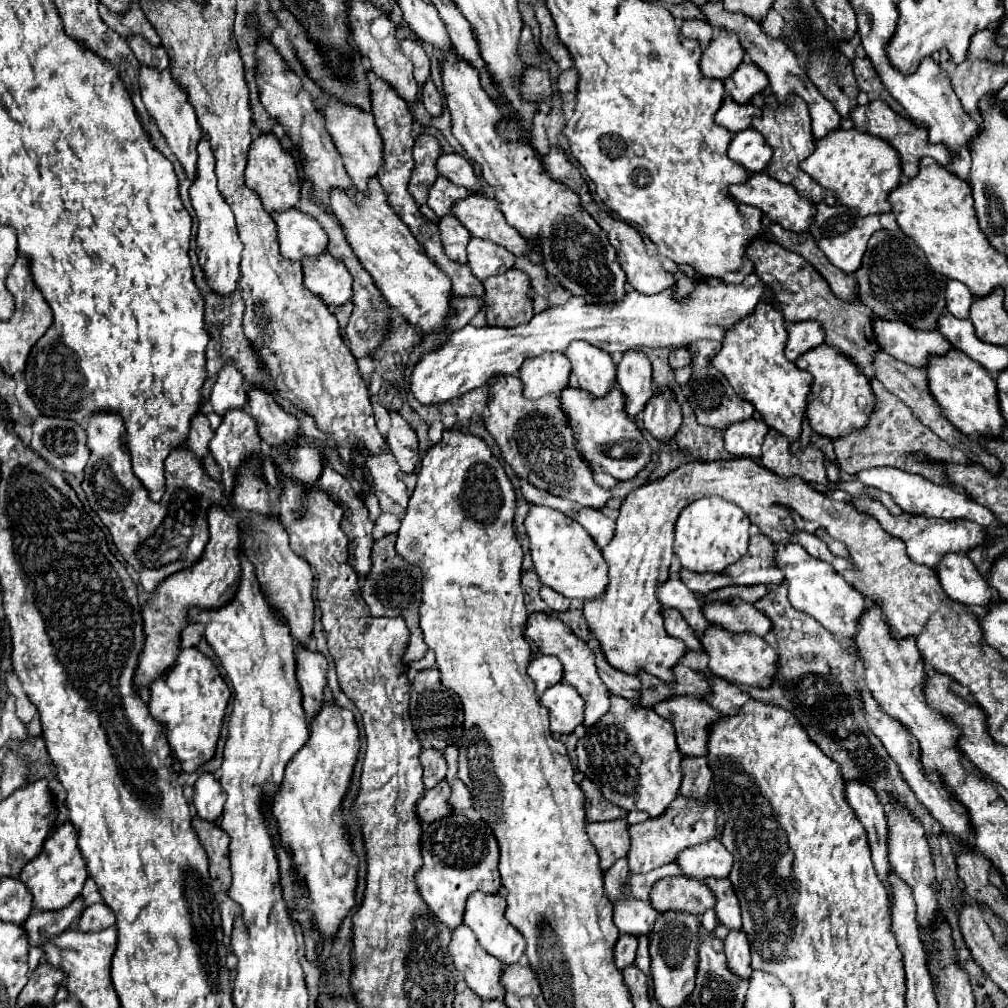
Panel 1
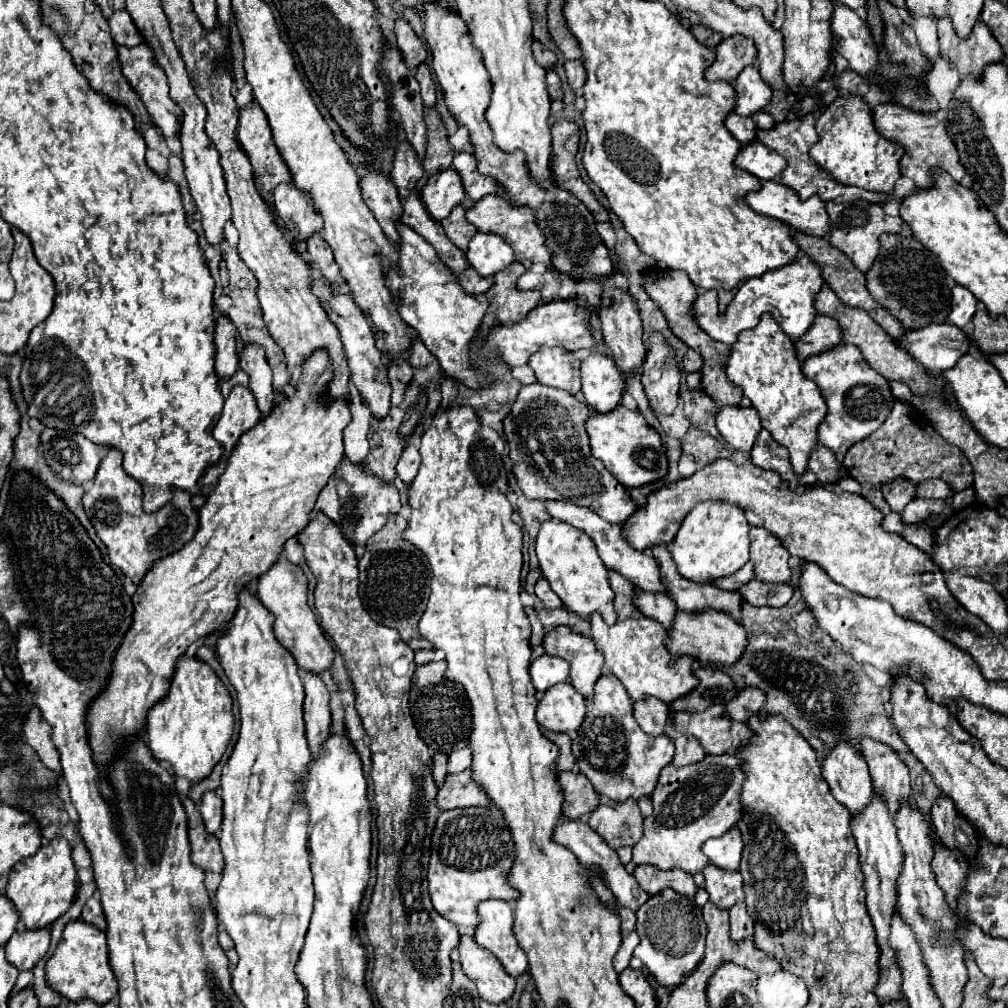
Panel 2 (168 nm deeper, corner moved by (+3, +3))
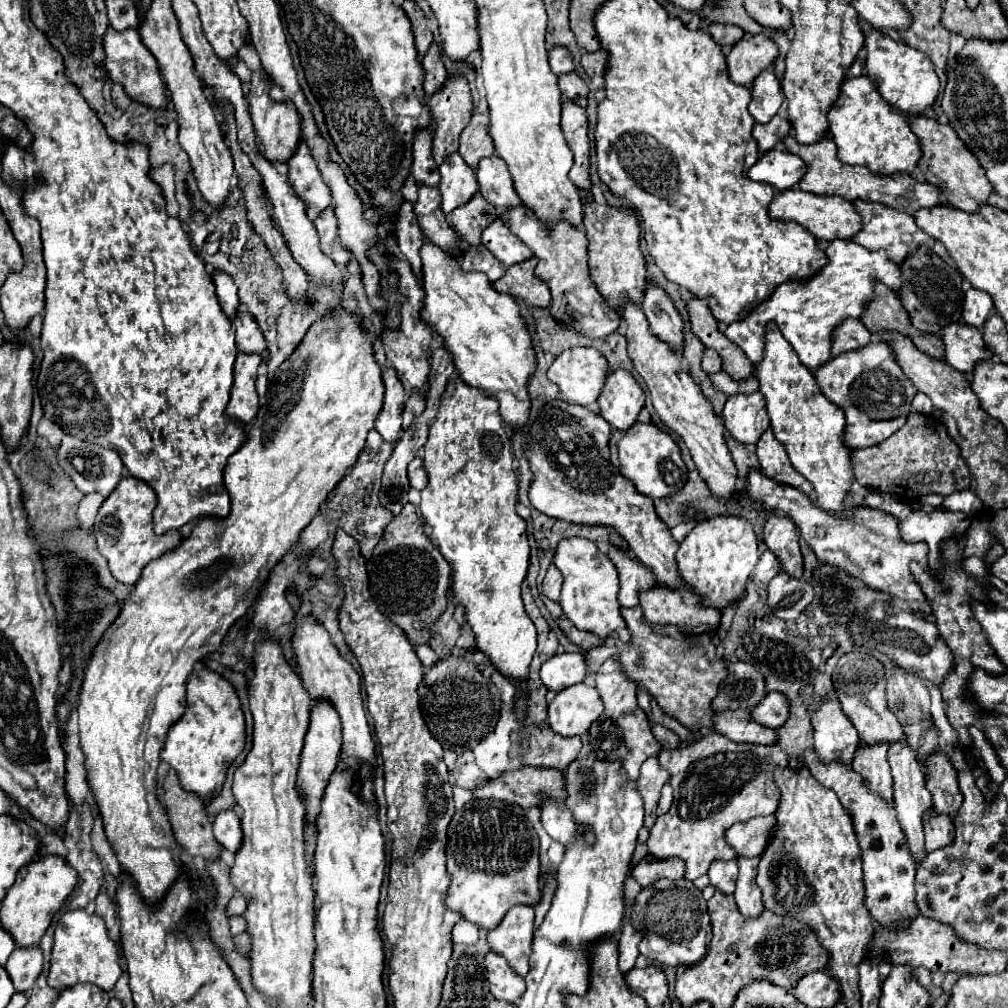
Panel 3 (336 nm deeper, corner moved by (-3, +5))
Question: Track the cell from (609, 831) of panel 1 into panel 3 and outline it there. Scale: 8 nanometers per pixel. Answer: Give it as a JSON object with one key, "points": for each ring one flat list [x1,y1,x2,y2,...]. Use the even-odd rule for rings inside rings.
{"points":[[656,756,648,758,642,764,640,778,638,778,638,790,644,798,644,808,646,808,644,826,646,828,652,828,656,822,656,808,658,808,658,800,660,800,660,790,668,780,670,780,668,770,662,770]]}

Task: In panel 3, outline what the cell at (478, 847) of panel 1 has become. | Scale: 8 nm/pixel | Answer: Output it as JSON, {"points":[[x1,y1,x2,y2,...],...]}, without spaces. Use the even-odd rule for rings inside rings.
{"points":[[472,800,468,806,454,814,448,826,446,856,448,874,452,876,448,906,452,910,458,910,464,918,478,924,480,928,492,930,494,926,498,926,498,922,502,922,506,910,516,904,536,906,540,902,540,838,520,806,510,806,508,802,498,800]]}

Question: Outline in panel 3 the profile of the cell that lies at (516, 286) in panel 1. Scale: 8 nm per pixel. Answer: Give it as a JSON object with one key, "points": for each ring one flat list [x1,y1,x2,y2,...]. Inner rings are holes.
{"points":[[532,256,526,262,510,266,506,274,498,282,494,282,494,290,510,294,514,298,522,298,530,306,548,308,552,298,550,288,546,286,546,282,538,280,538,276,534,274,536,264,538,264,538,258]]}

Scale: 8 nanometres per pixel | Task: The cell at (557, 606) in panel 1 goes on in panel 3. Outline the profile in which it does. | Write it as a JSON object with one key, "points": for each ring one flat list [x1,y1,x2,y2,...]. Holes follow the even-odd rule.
{"points":[[552,564,546,572,546,578,542,582,542,592,550,598,550,600,558,600,560,598,560,586,562,586,562,574,560,570]]}

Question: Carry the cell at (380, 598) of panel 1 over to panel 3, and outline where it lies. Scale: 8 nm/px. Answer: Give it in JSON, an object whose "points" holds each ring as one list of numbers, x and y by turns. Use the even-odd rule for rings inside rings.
{"points":[[406,504,388,524,382,542,374,548,372,560,368,562,368,580,370,594,380,612,398,624,412,644,426,644,432,636,430,626,446,610,450,566,424,534,424,524,414,504]]}

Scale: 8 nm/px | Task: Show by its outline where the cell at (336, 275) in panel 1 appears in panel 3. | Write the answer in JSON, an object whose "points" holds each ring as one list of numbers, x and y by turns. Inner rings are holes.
{"points":[[330,204,328,210,322,210,322,214,314,220,314,226,320,236,320,246,326,256,330,256,336,264,346,264,348,250,338,244,338,220,334,218,334,206]]}

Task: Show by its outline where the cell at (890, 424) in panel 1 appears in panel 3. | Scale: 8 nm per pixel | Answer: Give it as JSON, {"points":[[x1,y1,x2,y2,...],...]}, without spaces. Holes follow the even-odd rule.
{"points":[[912,412,906,424,882,444,872,448,862,448,852,452,856,480,860,486,902,496,904,500,914,500,926,494,950,496,952,492,970,488,970,472,960,456,958,444,948,436,946,428,940,424,940,434,934,434,938,422,928,414]]}

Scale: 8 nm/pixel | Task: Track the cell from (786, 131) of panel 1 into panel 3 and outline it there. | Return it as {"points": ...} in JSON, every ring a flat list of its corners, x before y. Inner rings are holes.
{"points":[[788,136,788,138,784,138,784,144,788,146,790,152,800,156,808,168,802,182,798,184,798,188,804,192,818,194,818,196,842,196,850,202,854,202,854,200,880,202,884,206,902,210,906,214,914,214,920,208,934,208,934,206,942,204,942,190,938,190,938,186,930,186,930,182,918,182,910,174,878,176,878,174,870,174,870,170,866,170,866,166,842,164,836,158,836,148,830,138,824,138,820,142,804,146,804,144,798,144,792,136]]}

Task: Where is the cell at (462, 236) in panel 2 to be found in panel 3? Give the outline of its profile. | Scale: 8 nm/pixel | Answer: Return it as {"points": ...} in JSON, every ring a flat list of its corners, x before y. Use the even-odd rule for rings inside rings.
{"points":[[476,194,468,204,456,208,450,214,450,224,462,236,462,240,466,240,470,246,478,246,482,230,490,222,494,222,496,216,498,210,490,206,490,202,482,198,482,194]]}

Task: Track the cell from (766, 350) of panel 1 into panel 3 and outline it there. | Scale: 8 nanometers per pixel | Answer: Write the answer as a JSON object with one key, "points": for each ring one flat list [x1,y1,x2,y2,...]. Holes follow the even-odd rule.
{"points":[[774,322,766,326,766,350,754,376,766,398,774,436,786,446,792,466,814,486,822,510,844,512,844,500,854,482,852,450,842,442,844,414,822,394,816,378,802,366,798,354,794,354]]}

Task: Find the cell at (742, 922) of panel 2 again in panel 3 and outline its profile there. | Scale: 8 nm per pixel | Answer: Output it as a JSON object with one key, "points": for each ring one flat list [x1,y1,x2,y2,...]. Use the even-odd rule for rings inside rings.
{"points":[[738,858,738,866,740,866,740,874,736,880,736,890,734,890,734,898,738,904,738,910,744,916,758,916,762,914,762,890,756,886,756,874,758,874,758,858]]}

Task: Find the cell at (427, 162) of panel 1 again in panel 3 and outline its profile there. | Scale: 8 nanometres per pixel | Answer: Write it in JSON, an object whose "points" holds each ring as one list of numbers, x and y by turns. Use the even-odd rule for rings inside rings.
{"points":[[450,76,438,92,428,96,428,106,430,106,434,122,436,122,434,142,432,142,432,156,434,156,436,164,442,164,448,158,448,154,458,150,458,138,460,138,462,130,466,128,466,124,470,122,470,116,472,116,472,110,474,110,466,76]]}

